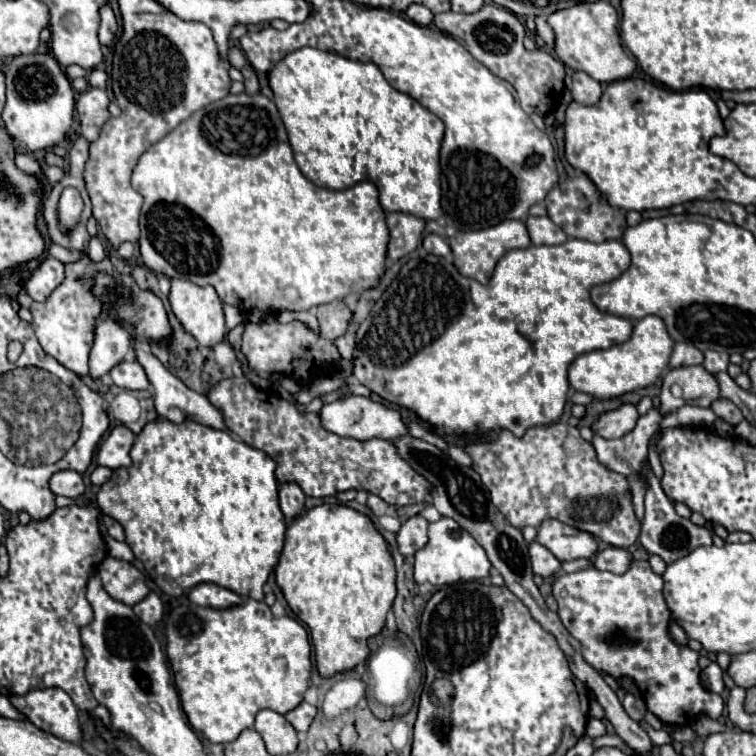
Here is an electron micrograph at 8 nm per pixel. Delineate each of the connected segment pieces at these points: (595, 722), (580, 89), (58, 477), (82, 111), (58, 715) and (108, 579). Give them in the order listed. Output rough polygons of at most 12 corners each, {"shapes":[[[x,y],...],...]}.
{"shapes":[[[589,719],[587,735],[601,737],[607,727],[599,719]],[[573,73],[571,93],[577,103],[595,105],[601,85],[587,73]],[[57,471],[51,477],[55,495],[79,497],[85,491],[81,473]],[[89,87],[77,97],[81,133],[89,143],[111,117],[109,97]],[[63,689],[11,703],[41,731],[81,741],[77,707]],[[107,557],[99,565],[105,591],[125,605],[149,593],[131,563]]]}

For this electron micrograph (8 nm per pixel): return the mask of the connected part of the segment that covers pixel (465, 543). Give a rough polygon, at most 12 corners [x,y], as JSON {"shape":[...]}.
{"shape":[[453,519],[429,523],[415,581],[483,579],[483,547]]}

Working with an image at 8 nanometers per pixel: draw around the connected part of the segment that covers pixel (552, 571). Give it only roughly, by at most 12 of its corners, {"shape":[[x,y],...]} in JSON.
{"shape":[[529,545],[533,573],[539,577],[557,577],[561,563],[539,545]]}

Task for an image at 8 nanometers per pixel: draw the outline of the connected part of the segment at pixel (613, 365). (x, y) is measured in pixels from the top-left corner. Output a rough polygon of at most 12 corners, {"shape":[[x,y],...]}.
{"shape":[[643,317],[623,345],[569,367],[575,391],[619,397],[649,387],[675,343]]}

